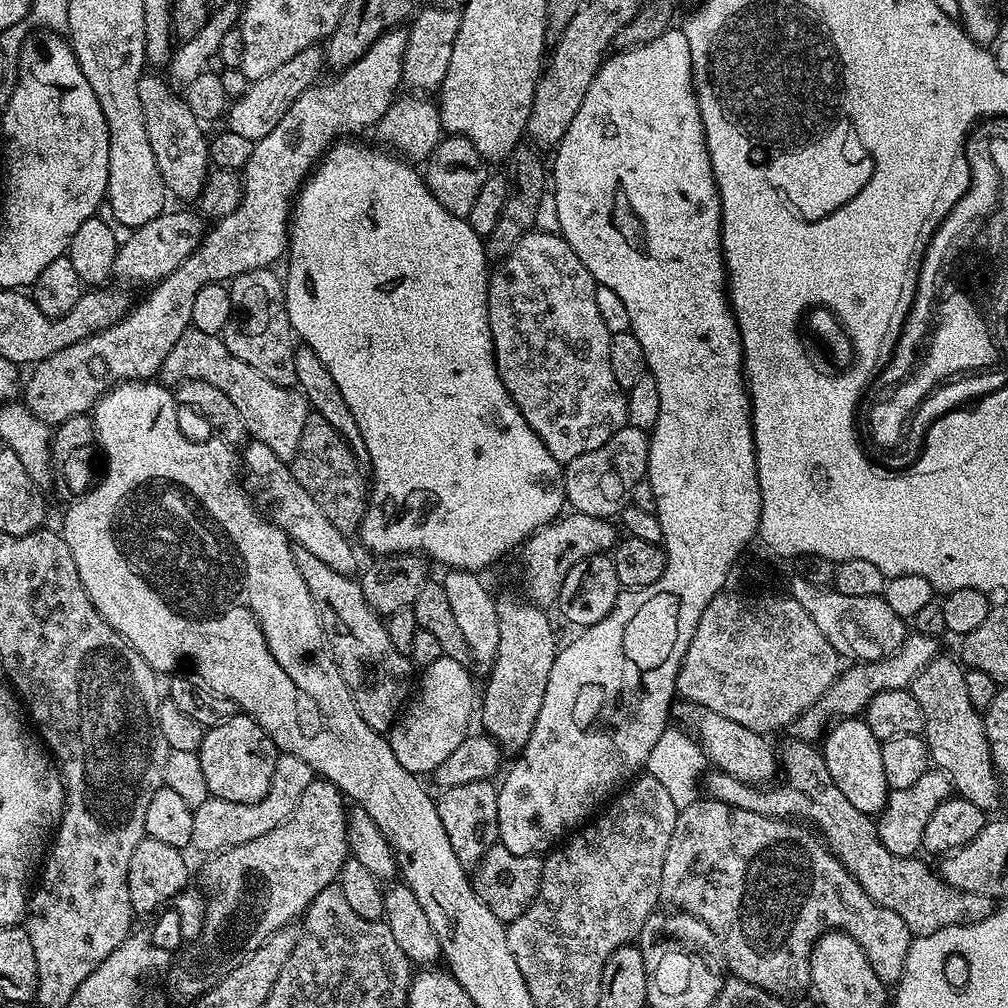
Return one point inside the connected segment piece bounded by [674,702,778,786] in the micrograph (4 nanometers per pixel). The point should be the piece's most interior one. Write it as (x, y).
(747, 755)

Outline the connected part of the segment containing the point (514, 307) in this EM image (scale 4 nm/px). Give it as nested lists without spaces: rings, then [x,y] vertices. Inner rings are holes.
[[[540,231],[527,232],[510,249],[507,256],[497,263],[500,265],[497,268],[495,265],[491,269],[488,277],[488,321],[492,331],[496,369],[510,394],[510,398],[514,398],[514,406],[518,406],[522,418],[526,418],[526,422],[530,422],[530,430],[534,430],[534,434],[538,434],[538,438],[542,438],[546,450],[550,450],[550,454],[554,454],[556,460],[567,462],[578,458],[578,454],[586,454],[589,450],[598,450],[598,446],[602,446],[616,431],[628,424],[628,415],[626,414],[628,398],[625,389],[620,388],[618,382],[614,382],[614,370],[610,370],[610,338],[612,333],[606,330],[606,322],[602,322],[602,314],[598,314],[596,279],[592,277],[590,270],[586,270],[586,266],[582,266],[582,258],[578,258],[578,254],[574,254],[570,242],[566,242],[564,237],[555,231],[552,231],[553,233]]]

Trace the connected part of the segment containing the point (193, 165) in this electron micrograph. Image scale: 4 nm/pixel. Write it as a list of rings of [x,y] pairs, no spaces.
[[[145,71],[138,82],[140,102],[143,103],[143,112],[146,132],[149,135],[150,146],[158,164],[163,184],[167,191],[182,200],[197,199],[205,178],[210,171],[208,158],[208,138],[202,132],[201,121],[186,106],[181,97],[169,94],[163,86],[165,81],[153,76],[151,71]]]

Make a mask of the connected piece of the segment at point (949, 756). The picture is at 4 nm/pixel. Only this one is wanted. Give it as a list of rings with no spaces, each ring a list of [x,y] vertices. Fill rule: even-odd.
[[[937,654],[920,671],[918,678],[914,678],[910,690],[914,694],[914,698],[918,698],[918,706],[922,706],[922,714],[924,715],[922,735],[928,742],[928,755],[931,763],[939,768],[940,771],[945,772],[950,778],[955,795],[974,802],[974,806],[991,810],[1000,800],[1002,785],[999,776],[996,775],[996,767],[992,765],[992,755],[986,738],[984,717],[981,709],[976,708],[974,702],[970,702],[970,698],[966,694],[964,673],[965,669],[959,659],[953,658],[951,660],[950,657],[944,656],[944,654]]]

